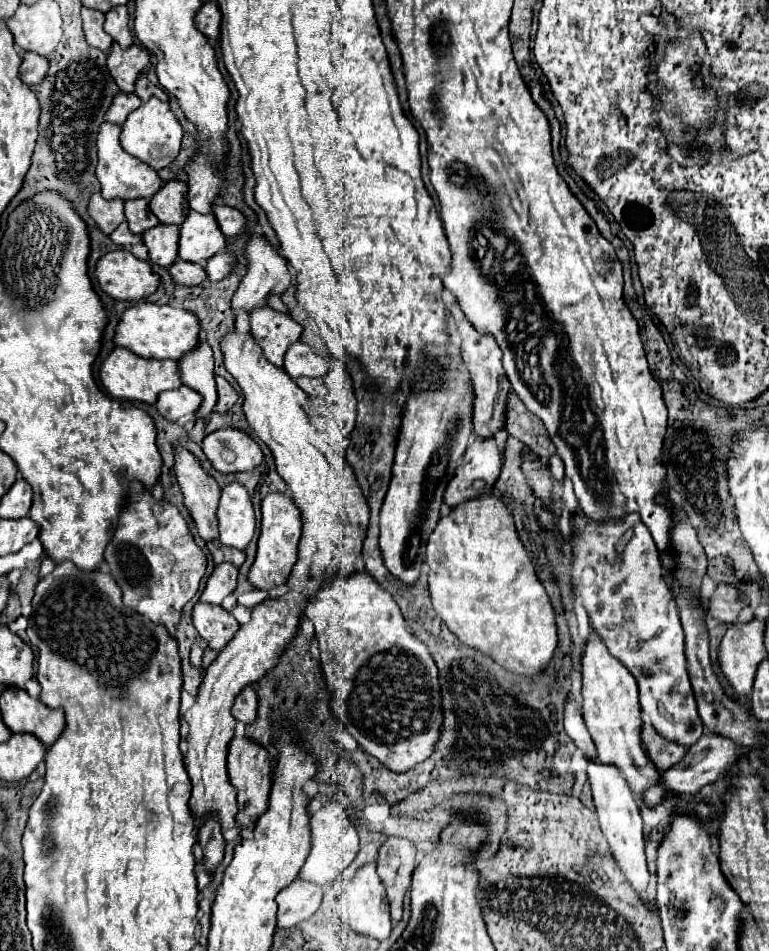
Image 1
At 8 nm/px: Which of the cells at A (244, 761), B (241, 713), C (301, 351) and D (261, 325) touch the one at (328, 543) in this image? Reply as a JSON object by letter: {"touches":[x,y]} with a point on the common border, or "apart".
{"A":{"touches":[230,782]},"B":{"touches":[235,699]},"C":{"touches":[288,374]},"D":{"touches":[261,352]}}

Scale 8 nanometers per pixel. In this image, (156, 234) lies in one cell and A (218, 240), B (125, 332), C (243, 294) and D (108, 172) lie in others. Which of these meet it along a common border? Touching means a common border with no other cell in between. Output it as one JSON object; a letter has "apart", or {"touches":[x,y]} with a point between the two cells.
{"A":{"touches":[178,242]},"B":"apart","C":"apart","D":"apart"}

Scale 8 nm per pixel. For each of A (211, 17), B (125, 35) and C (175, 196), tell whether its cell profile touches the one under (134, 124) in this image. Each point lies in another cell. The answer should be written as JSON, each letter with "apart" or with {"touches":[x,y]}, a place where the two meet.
{"A":"apart","B":"apart","C":"apart"}

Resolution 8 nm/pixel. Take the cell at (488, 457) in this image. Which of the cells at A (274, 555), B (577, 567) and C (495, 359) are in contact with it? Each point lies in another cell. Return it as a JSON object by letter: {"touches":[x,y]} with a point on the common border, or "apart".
{"A":"apart","B":"apart","C":{"touches":[485,439]}}

